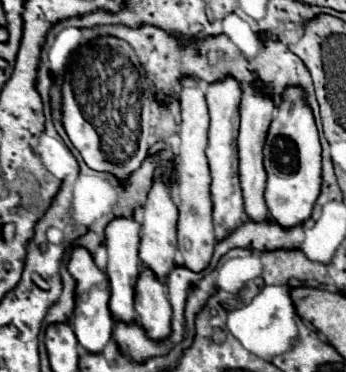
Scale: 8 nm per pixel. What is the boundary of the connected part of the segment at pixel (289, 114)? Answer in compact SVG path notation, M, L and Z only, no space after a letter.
M290 86L284 90L278 104L278 112L270 124L268 140L264 146L264 168L268 172L266 182L266 204L272 220L282 228L292 228L310 218L312 206L320 194L322 184L322 156L320 140L314 124L312 110L308 108L300 88Z

